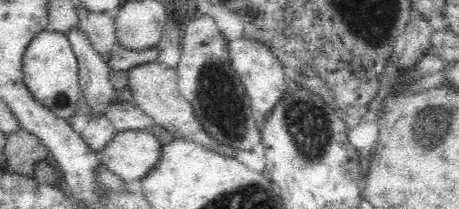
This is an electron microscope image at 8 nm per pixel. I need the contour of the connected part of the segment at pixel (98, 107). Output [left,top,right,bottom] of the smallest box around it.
[67,26,115,116]

